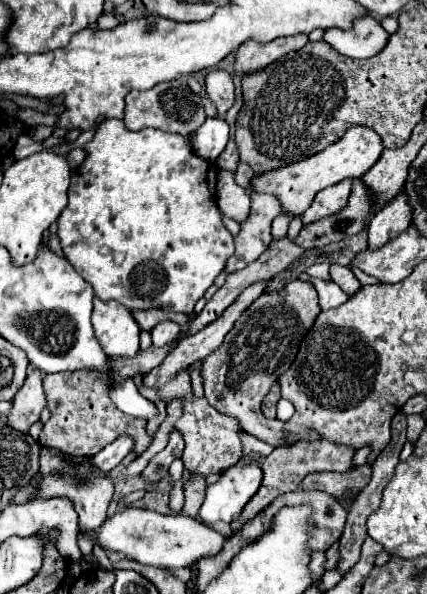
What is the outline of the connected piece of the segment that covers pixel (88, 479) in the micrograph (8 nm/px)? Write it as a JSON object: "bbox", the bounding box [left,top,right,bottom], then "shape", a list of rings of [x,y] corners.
{"bbox":[34,452,114,530],"shape":[[[48,452],[40,454],[40,472],[46,474],[46,482],[42,482],[42,490],[34,498],[52,498],[52,496],[66,496],[72,500],[74,510],[78,512],[78,526],[80,530],[94,530],[98,524],[106,520],[106,508],[112,500],[114,486],[106,474],[98,474],[98,470],[90,470],[88,458],[84,460],[66,460],[52,456]]]}

